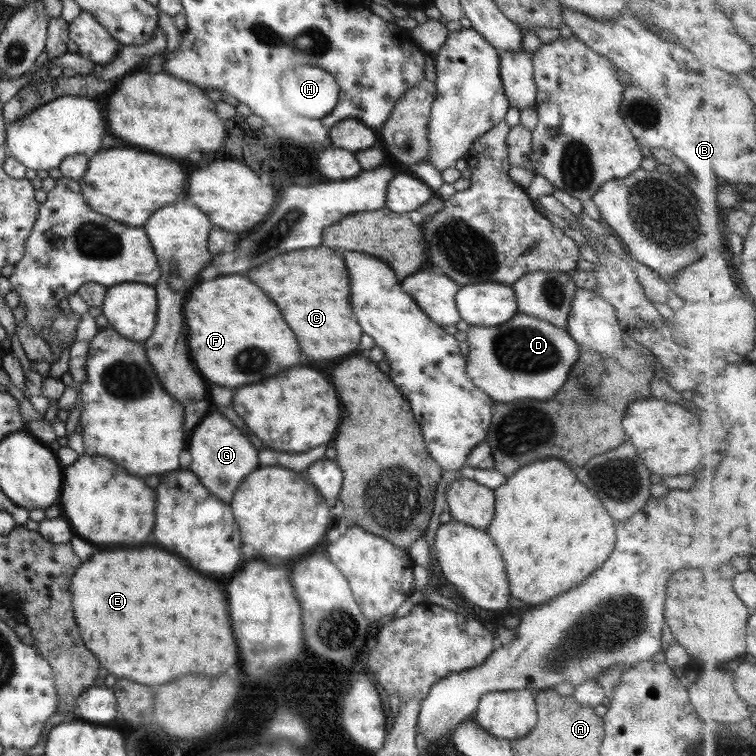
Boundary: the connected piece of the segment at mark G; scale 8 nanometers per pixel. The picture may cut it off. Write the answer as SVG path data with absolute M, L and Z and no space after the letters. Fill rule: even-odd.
M221 414L206 415L192 432L189 438L188 451L191 454L191 462L188 470L197 477L197 480L212 496L223 502L231 502L231 496L241 484L241 480L259 466L257 450Z

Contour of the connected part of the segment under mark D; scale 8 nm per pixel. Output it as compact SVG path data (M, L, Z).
M520 313L504 324L469 326L466 337L469 347L464 356L467 376L494 403L511 402L517 398L551 398L563 386L563 380L579 354L579 346L565 330Z

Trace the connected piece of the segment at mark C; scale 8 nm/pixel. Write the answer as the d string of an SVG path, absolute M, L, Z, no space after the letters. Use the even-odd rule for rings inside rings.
M323 245L285 252L251 268L247 276L277 304L283 320L297 336L301 352L311 360L337 358L357 348L361 328L349 306L349 278L339 252Z

